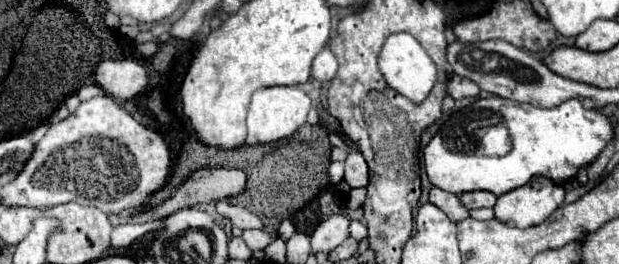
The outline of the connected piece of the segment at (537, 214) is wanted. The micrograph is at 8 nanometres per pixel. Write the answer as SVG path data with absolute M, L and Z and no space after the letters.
M535 176L531 184L501 194L495 204L495 218L517 228L529 228L547 220L559 206L563 206L565 188L551 184L543 176Z

